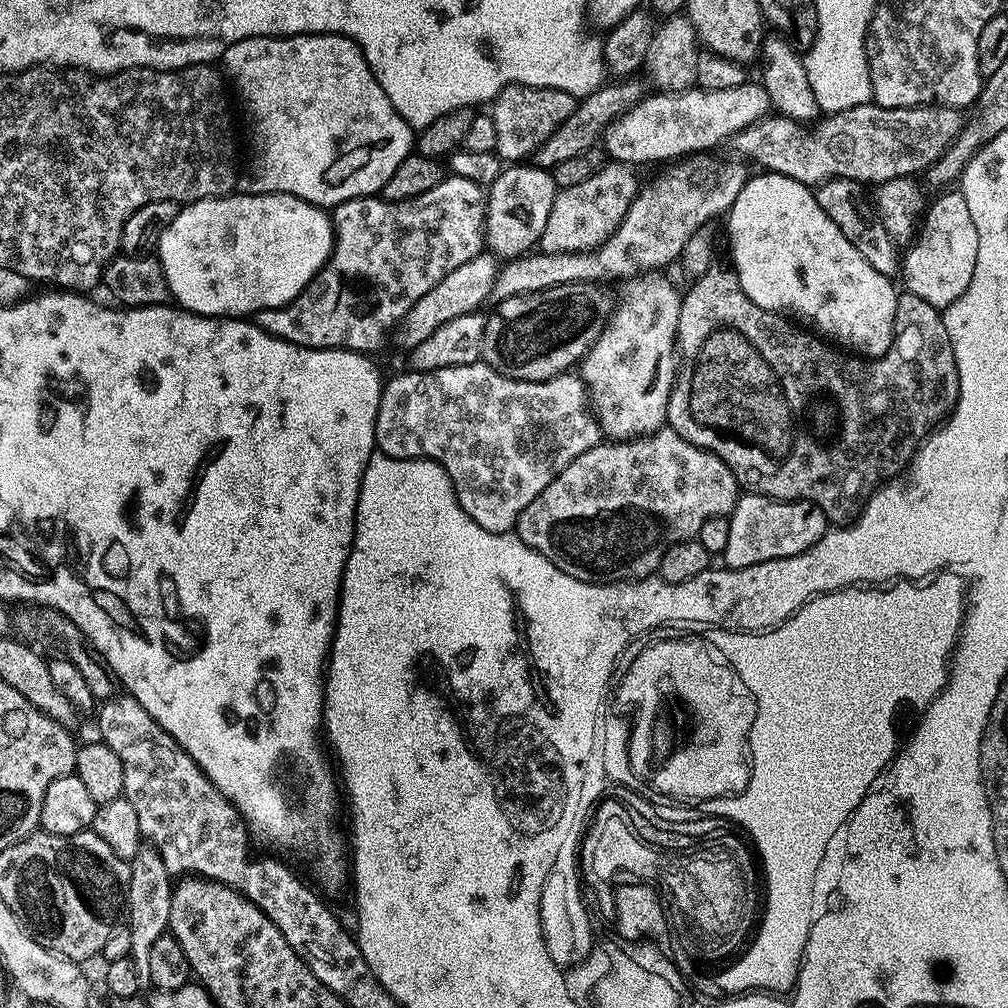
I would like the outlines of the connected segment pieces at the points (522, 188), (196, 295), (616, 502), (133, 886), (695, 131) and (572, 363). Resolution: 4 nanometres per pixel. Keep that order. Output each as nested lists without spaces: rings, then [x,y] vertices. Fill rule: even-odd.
[[[528,162],[505,167],[486,192],[488,219],[484,234],[487,247],[500,256],[508,254],[517,258],[531,253],[539,245],[542,230],[546,230],[546,218],[550,218],[550,206],[554,206],[557,191],[547,168],[538,168]]]
[[[267,192],[261,196],[229,194],[215,196],[212,200],[196,200],[193,204],[183,205],[177,211],[174,222],[170,222],[170,226],[166,226],[166,230],[162,234],[158,245],[158,259],[168,283],[171,299],[185,312],[197,312],[199,316],[218,316],[221,318],[252,318],[258,312],[265,312],[271,308],[281,308],[289,304],[294,298],[298,298],[298,294],[318,275],[329,256],[332,255],[333,243],[334,233],[329,213],[315,204],[307,204],[306,201],[299,200],[297,196],[278,194],[277,192]]]
[[[661,426],[646,436],[633,436],[631,440],[601,442],[595,444],[590,450],[578,454],[578,458],[574,458],[574,462],[570,462],[570,466],[566,466],[566,470],[562,470],[562,474],[558,474],[558,478],[554,478],[554,482],[550,482],[550,486],[546,486],[546,490],[542,490],[542,494],[538,494],[538,498],[534,498],[534,502],[530,502],[530,506],[526,506],[526,510],[522,510],[514,532],[519,540],[526,542],[526,546],[530,546],[538,554],[545,556],[551,564],[558,566],[558,570],[570,574],[570,578],[578,578],[584,585],[623,585],[629,580],[646,580],[653,575],[659,569],[666,550],[670,550],[670,546],[678,546],[678,542],[696,539],[698,530],[702,530],[702,522],[706,522],[706,518],[731,516],[736,501],[740,499],[741,495],[740,485],[736,483],[730,466],[726,466],[726,462],[722,462],[722,458],[718,458],[712,452],[707,452],[704,448],[694,446],[689,440],[678,435],[673,428]]]
[[[152,850],[147,852],[141,855],[140,868],[138,866],[132,868],[126,909],[126,926],[129,930],[131,946],[128,956],[134,962],[134,971],[137,973],[138,984],[142,988],[151,983],[150,947],[154,946],[154,942],[160,936],[167,933],[173,891],[172,877],[160,856]]]
[[[746,82],[742,86],[734,86],[734,90],[706,90],[693,86],[684,92],[657,91],[655,95],[645,95],[644,99],[620,116],[604,132],[602,147],[613,161],[629,166],[656,164],[659,160],[676,162],[681,158],[688,158],[691,152],[704,152],[707,148],[718,147],[723,140],[731,141],[737,132],[749,128],[758,120],[763,120],[770,112],[768,95],[760,82]]]
[[[563,284],[541,292],[526,292],[523,296],[511,296],[495,305],[492,316],[486,319],[484,331],[483,363],[498,370],[511,380],[549,380],[565,375],[587,356],[588,351],[598,342],[604,327],[612,319],[614,300],[600,284]]]

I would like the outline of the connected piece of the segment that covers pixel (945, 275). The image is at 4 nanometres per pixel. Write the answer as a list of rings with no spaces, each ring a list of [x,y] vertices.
[[[959,190],[951,192],[951,196],[937,195],[940,197],[936,202],[929,208],[927,205],[918,235],[911,241],[912,249],[902,256],[902,277],[908,283],[905,284],[907,291],[918,294],[922,302],[930,302],[930,306],[938,310],[946,309],[952,301],[960,299],[960,292],[966,290],[968,278],[974,274],[976,261],[974,222],[966,210],[966,198]]]

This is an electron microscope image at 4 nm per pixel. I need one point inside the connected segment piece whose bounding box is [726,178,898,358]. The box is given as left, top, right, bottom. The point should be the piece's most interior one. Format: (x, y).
(789, 259)

